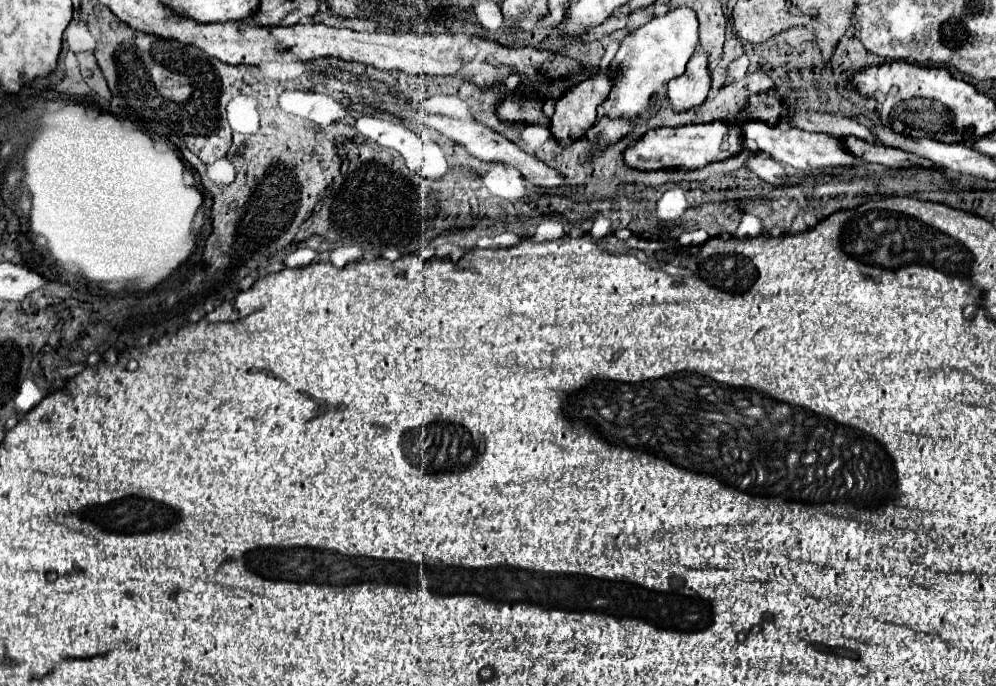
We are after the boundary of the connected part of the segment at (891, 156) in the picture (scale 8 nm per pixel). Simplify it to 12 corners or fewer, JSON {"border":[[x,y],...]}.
{"border":[[854,136],[846,148],[864,162],[892,170],[936,168],[930,160]]}

